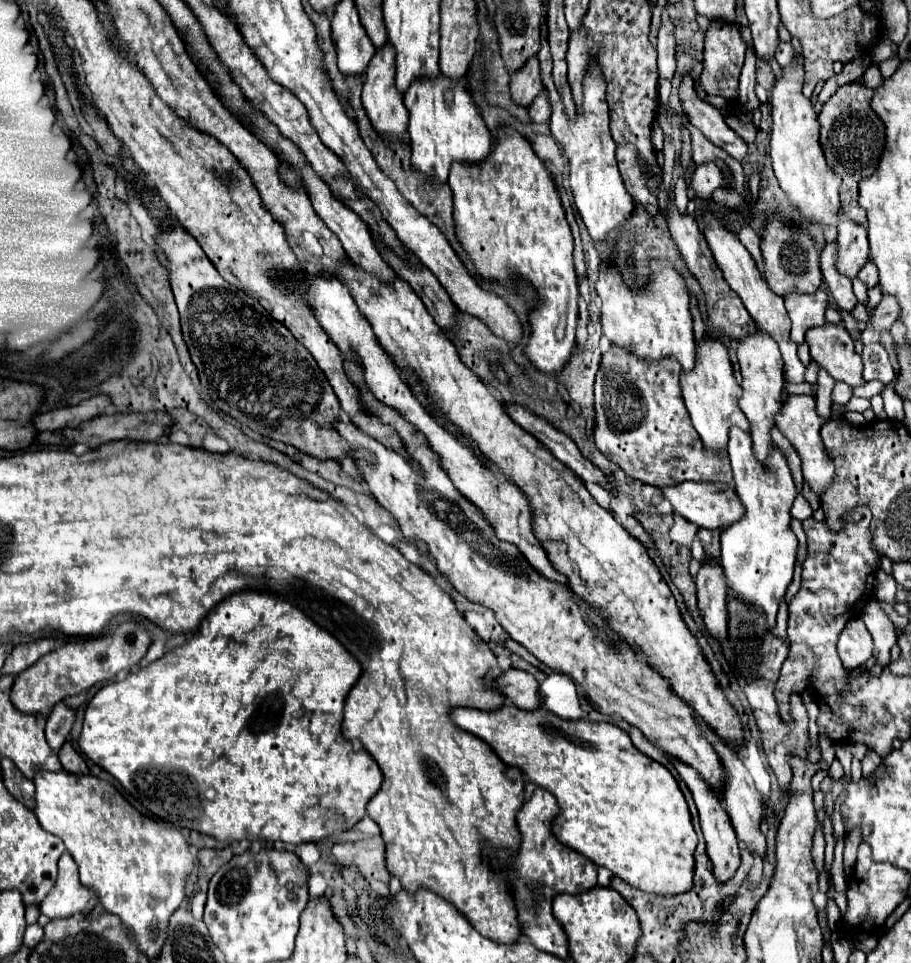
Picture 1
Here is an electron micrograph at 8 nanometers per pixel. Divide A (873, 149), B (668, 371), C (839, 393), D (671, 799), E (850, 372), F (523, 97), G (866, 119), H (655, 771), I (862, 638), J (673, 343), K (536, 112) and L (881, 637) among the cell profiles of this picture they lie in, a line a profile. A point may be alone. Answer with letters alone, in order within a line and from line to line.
A G
B
C
D H
E
F
I
J
K
L

